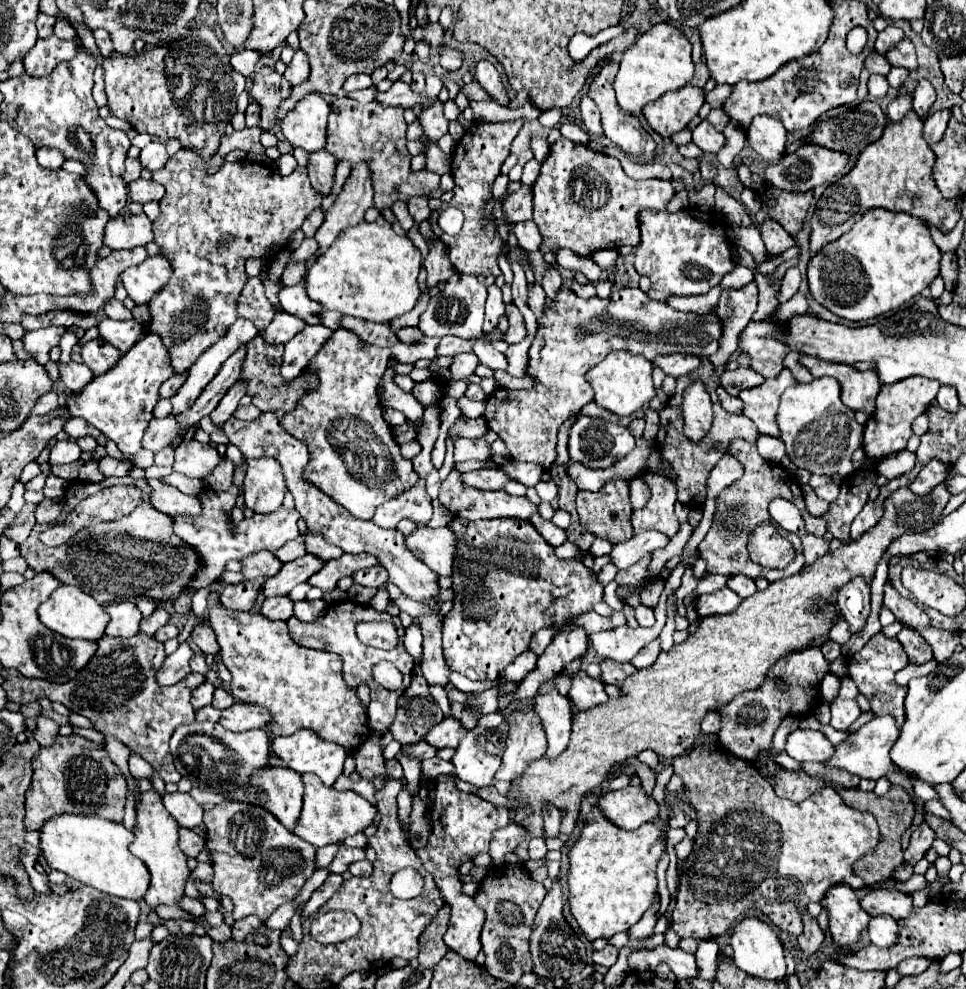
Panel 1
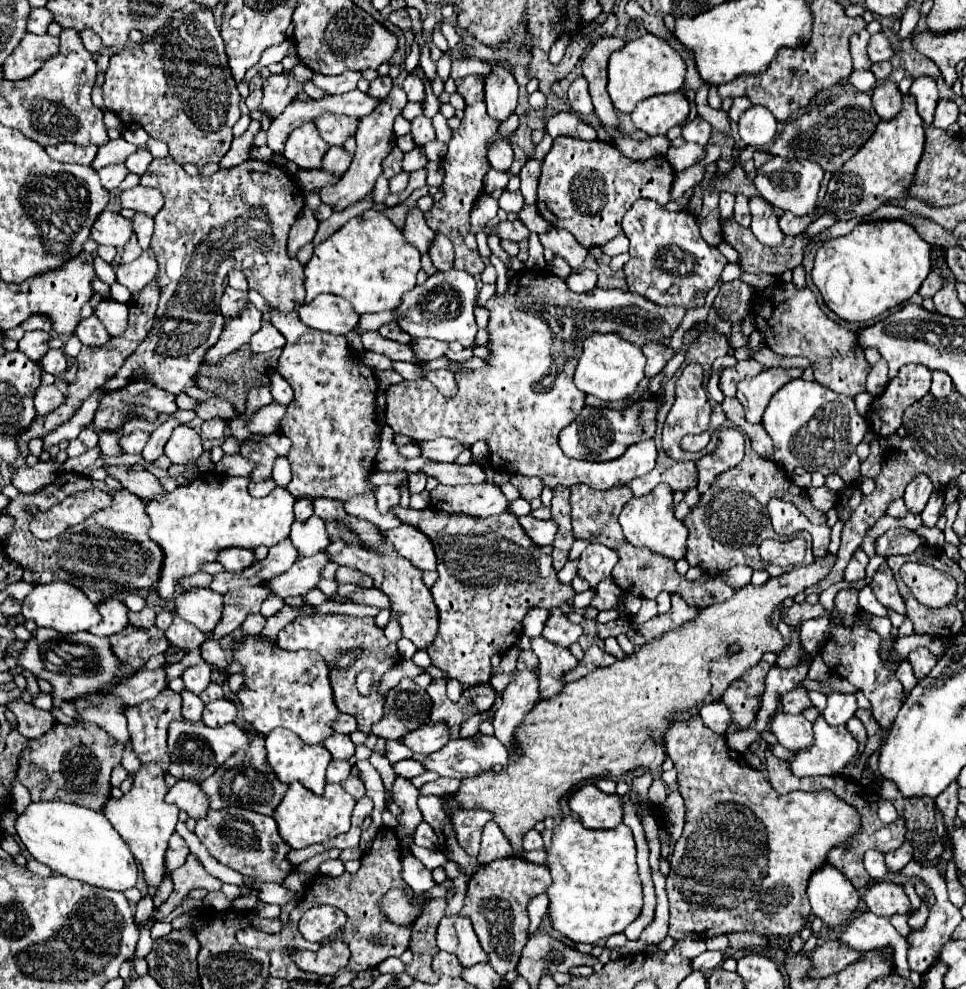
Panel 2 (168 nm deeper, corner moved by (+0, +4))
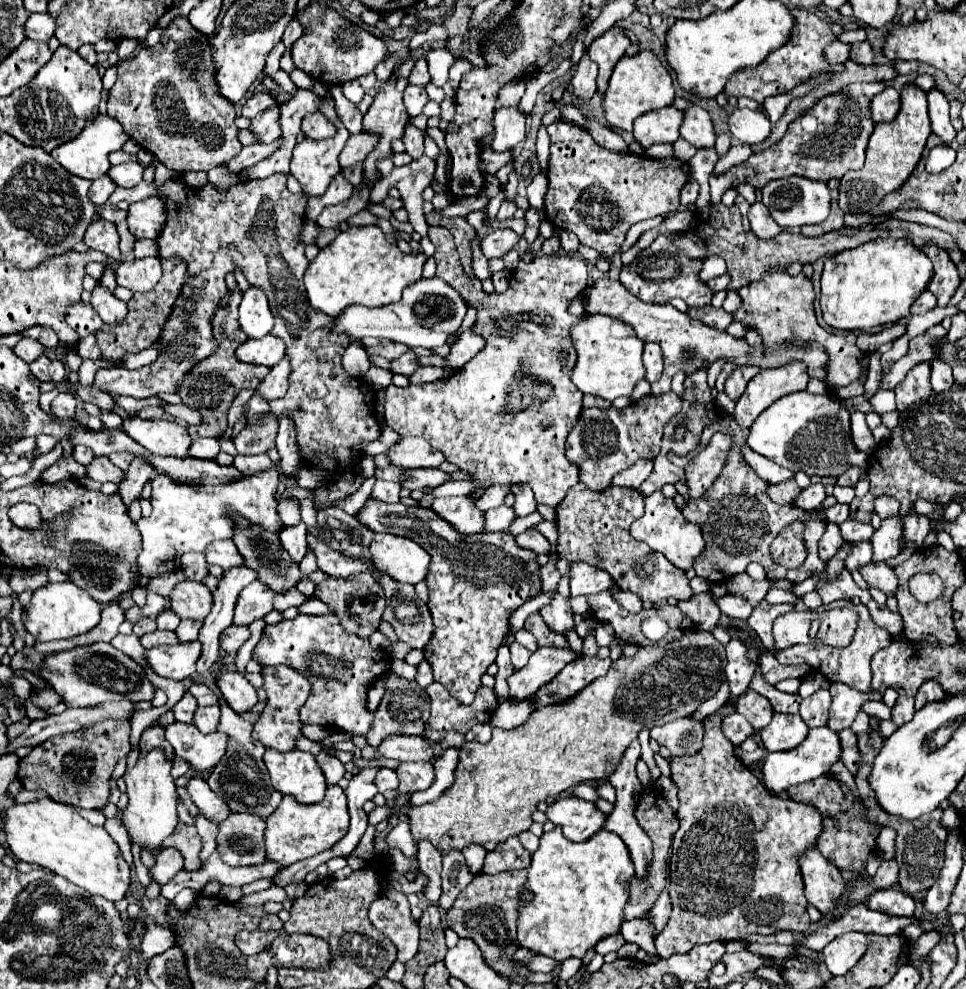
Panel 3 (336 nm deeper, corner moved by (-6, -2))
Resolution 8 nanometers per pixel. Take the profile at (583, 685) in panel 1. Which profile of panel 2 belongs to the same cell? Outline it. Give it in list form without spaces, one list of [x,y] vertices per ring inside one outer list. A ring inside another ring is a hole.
[[[544,636],[532,638],[532,650],[540,660],[540,700],[558,694],[564,686],[564,672],[576,668],[576,658],[562,646],[552,646]]]

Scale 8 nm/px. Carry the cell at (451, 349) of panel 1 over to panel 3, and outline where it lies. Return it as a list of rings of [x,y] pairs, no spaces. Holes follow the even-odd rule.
[[[410,348],[406,354],[402,354],[398,360],[392,360],[392,372],[394,372],[394,374],[412,376],[418,368],[420,368],[418,354],[416,354],[412,348]]]

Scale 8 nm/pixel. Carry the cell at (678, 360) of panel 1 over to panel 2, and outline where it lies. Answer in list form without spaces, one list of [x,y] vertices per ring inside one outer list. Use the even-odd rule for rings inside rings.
[[[646,342],[646,344],[642,346],[642,352],[644,352],[644,356],[648,358],[646,370],[644,370],[644,376],[646,376],[646,378],[656,376],[656,374],[666,366],[666,362],[674,356],[672,348],[666,346],[666,344],[662,344],[662,342]]]

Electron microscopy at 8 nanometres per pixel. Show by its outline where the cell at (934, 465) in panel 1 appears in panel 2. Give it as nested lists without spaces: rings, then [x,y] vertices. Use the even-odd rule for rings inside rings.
[[[920,474],[916,480],[912,480],[904,492],[904,504],[908,504],[908,512],[920,514],[928,502],[932,490],[934,490],[934,486],[924,474]]]

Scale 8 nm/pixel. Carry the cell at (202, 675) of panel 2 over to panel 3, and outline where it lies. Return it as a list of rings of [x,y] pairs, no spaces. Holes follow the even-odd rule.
[[[246,566],[224,572],[222,582],[214,590],[214,608],[210,616],[206,616],[204,626],[200,628],[202,656],[198,658],[198,664],[196,664],[198,674],[216,672],[218,662],[220,662],[220,634],[228,626],[232,626],[232,616],[234,616],[238,594],[256,578],[258,578],[258,572]]]

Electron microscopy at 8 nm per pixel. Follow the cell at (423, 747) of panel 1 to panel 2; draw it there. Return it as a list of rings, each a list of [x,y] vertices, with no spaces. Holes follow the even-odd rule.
[[[386,742],[386,754],[390,762],[398,762],[404,758],[412,758],[412,750],[406,748],[402,742]]]

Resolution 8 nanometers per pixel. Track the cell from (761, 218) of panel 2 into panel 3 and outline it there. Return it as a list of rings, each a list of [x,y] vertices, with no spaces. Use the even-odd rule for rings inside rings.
[[[754,202],[754,204],[750,206],[748,220],[750,220],[752,232],[754,232],[758,238],[762,238],[762,240],[776,238],[776,236],[782,232],[782,226],[776,224],[776,220],[770,216],[770,212],[766,210],[766,206],[764,206],[762,202]]]

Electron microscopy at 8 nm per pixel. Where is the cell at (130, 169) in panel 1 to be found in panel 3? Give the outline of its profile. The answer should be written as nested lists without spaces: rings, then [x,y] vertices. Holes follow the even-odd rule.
[[[106,174],[106,176],[102,176],[102,178],[98,178],[98,180],[92,182],[90,200],[94,200],[94,204],[102,206],[102,204],[106,204],[106,200],[110,198],[110,194],[112,194],[114,190],[116,190],[116,184],[114,184],[114,180]]]

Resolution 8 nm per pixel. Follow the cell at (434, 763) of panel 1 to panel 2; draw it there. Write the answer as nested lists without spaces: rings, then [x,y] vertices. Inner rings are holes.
[[[400,760],[396,764],[392,764],[392,770],[396,776],[402,776],[402,778],[414,778],[418,774],[422,774],[426,768],[416,762],[416,760]]]

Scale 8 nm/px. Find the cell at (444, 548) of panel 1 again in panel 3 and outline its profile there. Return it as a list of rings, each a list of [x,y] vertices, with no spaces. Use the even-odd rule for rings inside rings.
[[[376,534],[370,544],[370,552],[374,556],[374,564],[398,582],[418,584],[428,576],[430,554],[414,540],[394,534]]]

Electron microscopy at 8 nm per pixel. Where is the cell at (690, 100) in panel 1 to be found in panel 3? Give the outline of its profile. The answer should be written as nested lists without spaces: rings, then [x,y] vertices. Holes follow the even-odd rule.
[[[666,106],[662,110],[652,110],[648,114],[638,116],[634,120],[634,138],[642,148],[650,148],[658,142],[676,142],[680,138],[680,124],[684,120],[684,112]]]

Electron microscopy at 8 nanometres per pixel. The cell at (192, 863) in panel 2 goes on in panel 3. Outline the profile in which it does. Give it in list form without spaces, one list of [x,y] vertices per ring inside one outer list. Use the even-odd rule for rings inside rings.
[[[202,814],[196,818],[196,830],[198,830],[198,836],[202,838],[202,852],[199,857],[202,863],[204,863],[216,850],[216,834],[218,834],[218,826],[210,820],[206,820]]]

